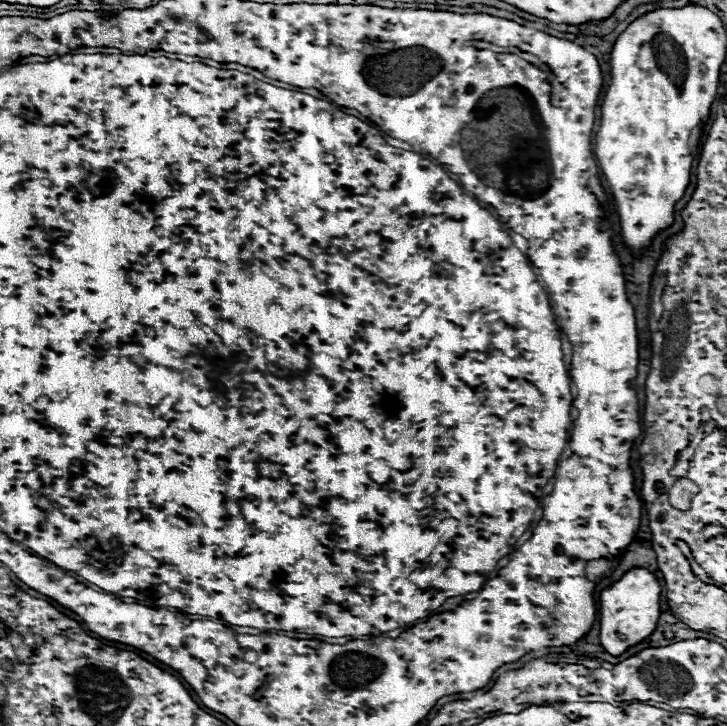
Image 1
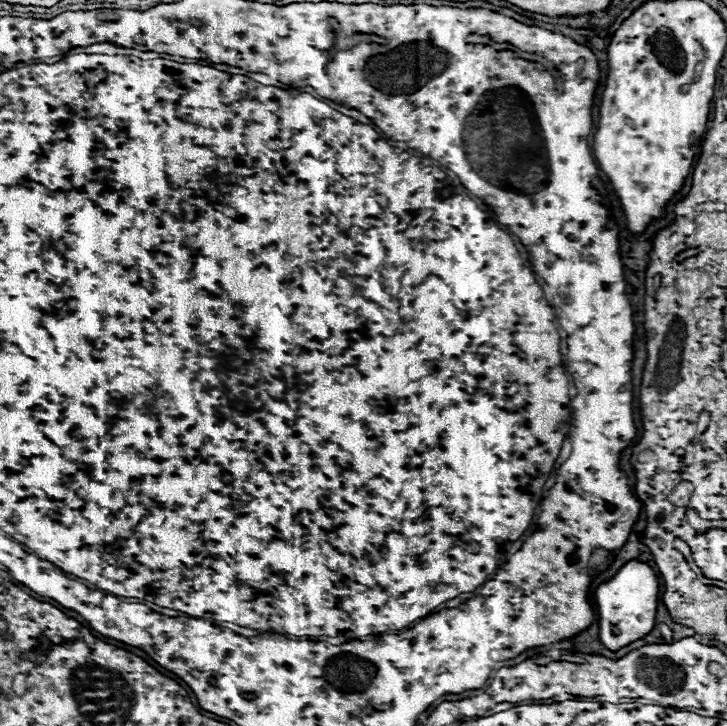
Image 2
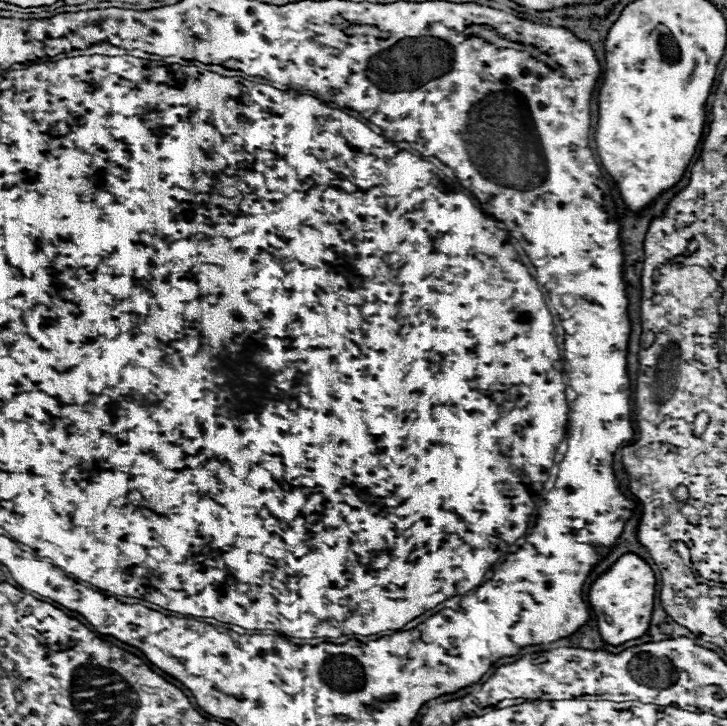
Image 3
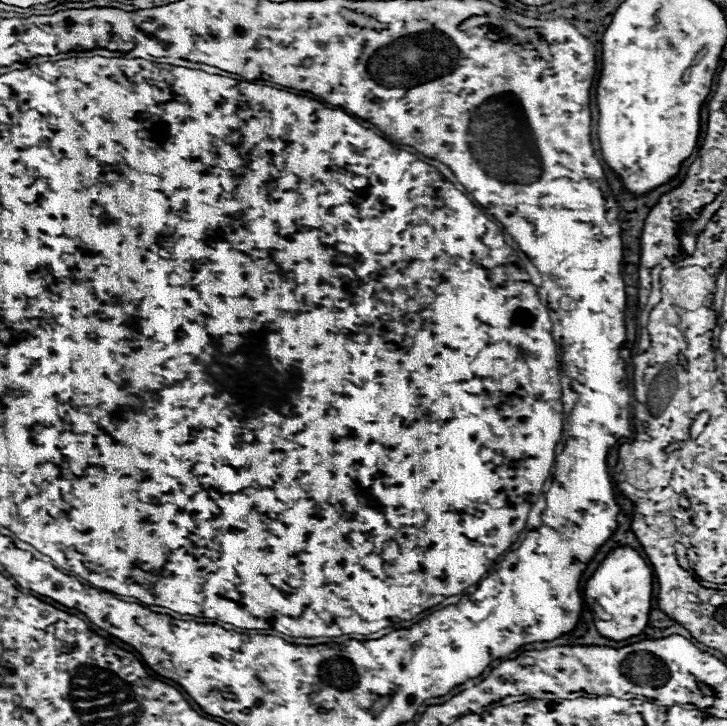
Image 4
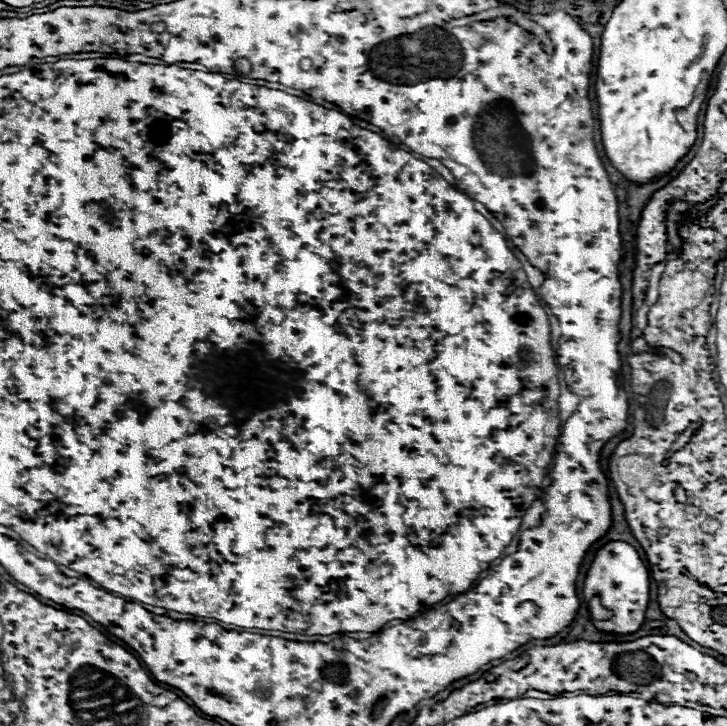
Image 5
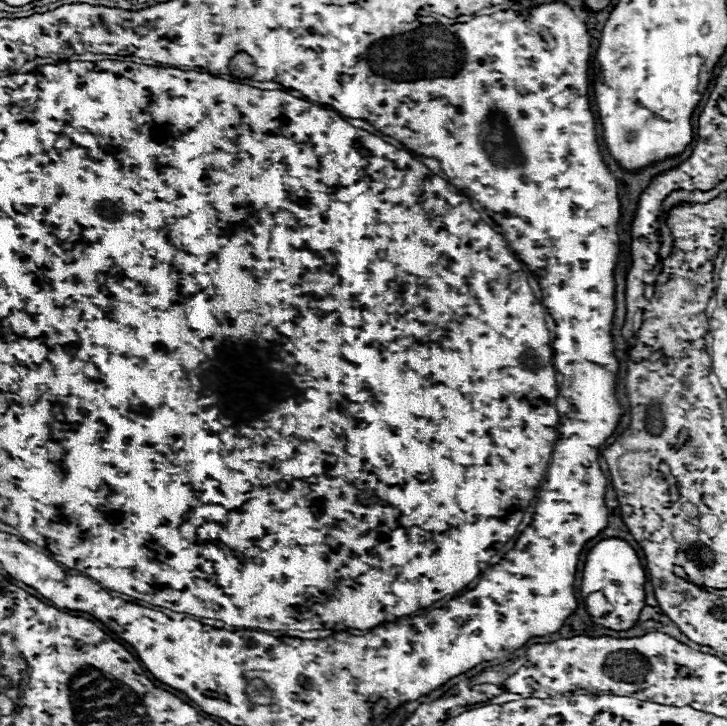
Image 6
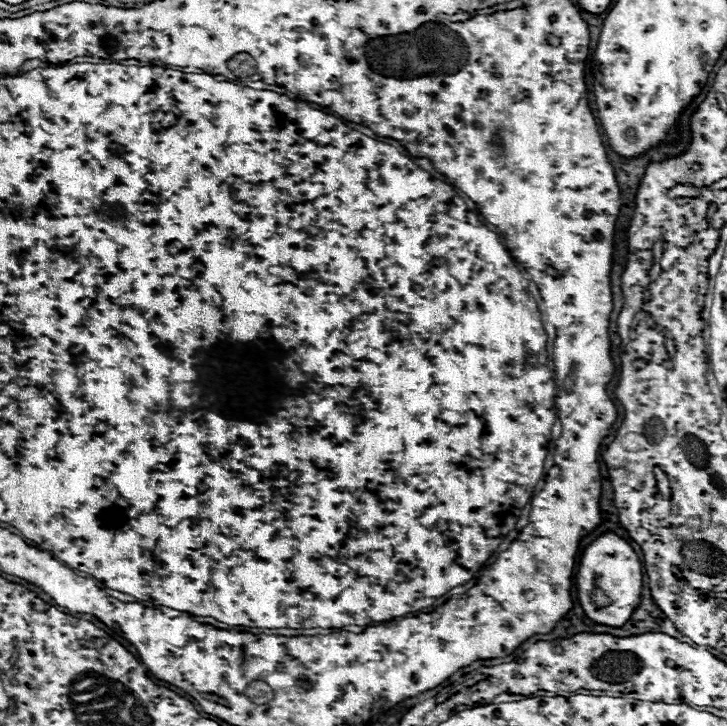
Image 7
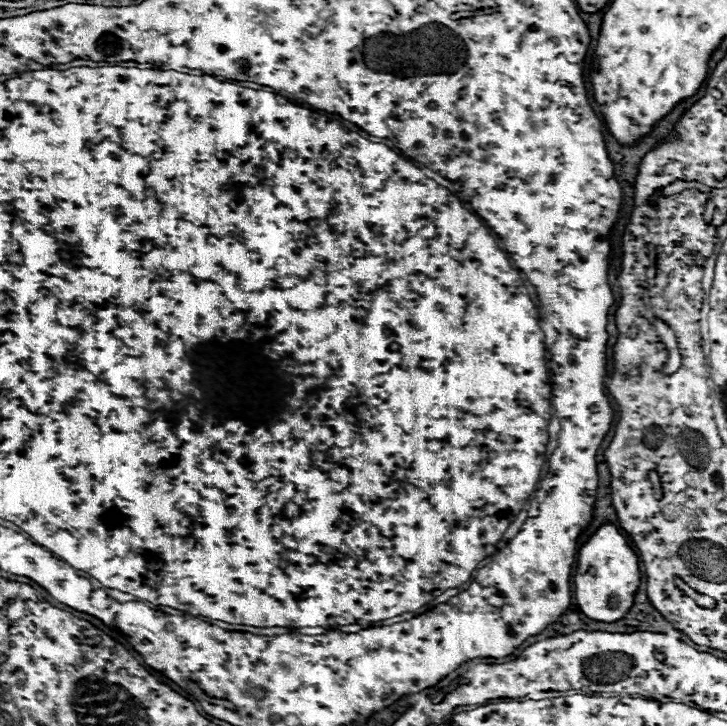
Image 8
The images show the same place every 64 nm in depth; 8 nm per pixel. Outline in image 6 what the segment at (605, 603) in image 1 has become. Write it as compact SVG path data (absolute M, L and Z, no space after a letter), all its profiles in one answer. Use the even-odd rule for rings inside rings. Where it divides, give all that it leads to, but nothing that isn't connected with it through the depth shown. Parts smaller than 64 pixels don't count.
M608 538L608 540L598 542L588 552L580 594L582 594L582 598L586 598L592 592L602 592L606 596L606 600L612 604L614 610L608 616L594 620L598 626L610 628L610 630L630 630L638 622L640 612L646 606L644 584L646 584L646 572L644 572L644 566L638 558L636 550L620 538Z

